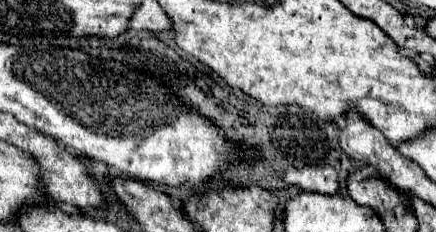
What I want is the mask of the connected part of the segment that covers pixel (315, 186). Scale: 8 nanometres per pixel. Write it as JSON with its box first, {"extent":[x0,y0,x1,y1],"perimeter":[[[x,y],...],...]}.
{"extent":[281,166,337,194],"perimeter":[[[311,166],[303,170],[287,168],[281,180],[289,186],[299,186],[305,192],[319,192],[319,194],[337,194],[337,172],[333,166]]]}

